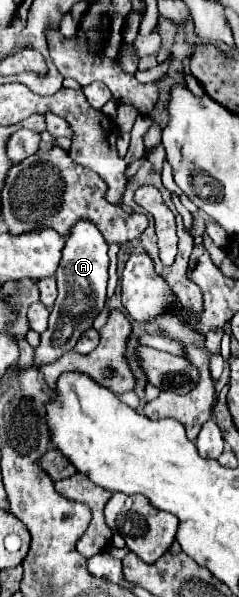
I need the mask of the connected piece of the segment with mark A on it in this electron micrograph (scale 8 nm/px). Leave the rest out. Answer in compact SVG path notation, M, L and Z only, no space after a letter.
M79 220L71 228L71 234L65 238L65 248L61 254L59 268L55 272L59 296L49 316L49 328L41 336L41 346L35 348L35 364L47 364L57 360L61 354L73 350L79 336L91 328L97 314L103 310L105 304L105 290L107 290L107 242L99 228L91 220Z

